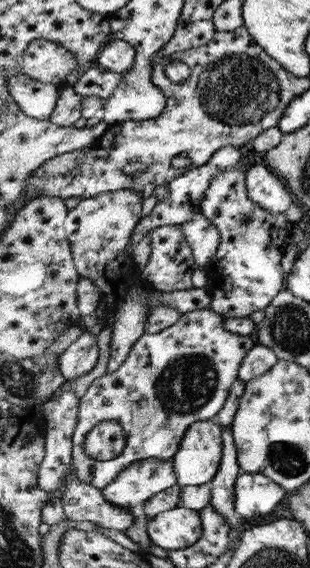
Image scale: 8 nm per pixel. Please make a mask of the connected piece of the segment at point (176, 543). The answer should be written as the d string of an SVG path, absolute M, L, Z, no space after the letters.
M180 506L151 518L148 532L154 546L168 551L190 549L204 536L202 523L198 510Z

